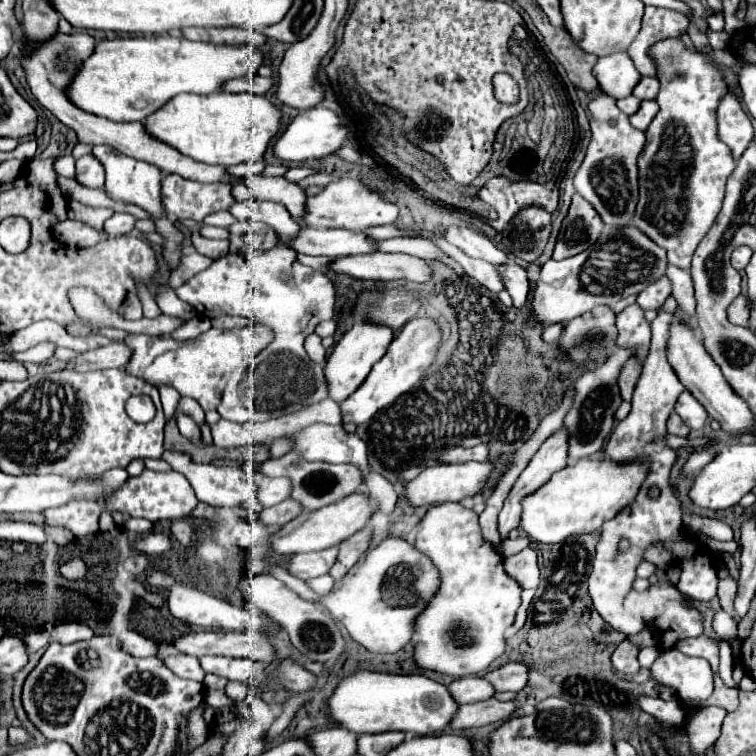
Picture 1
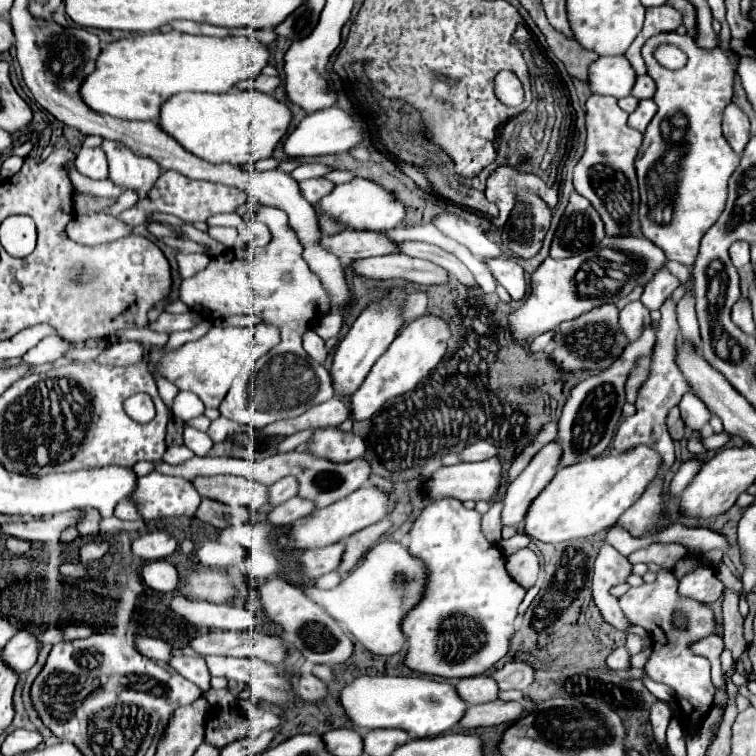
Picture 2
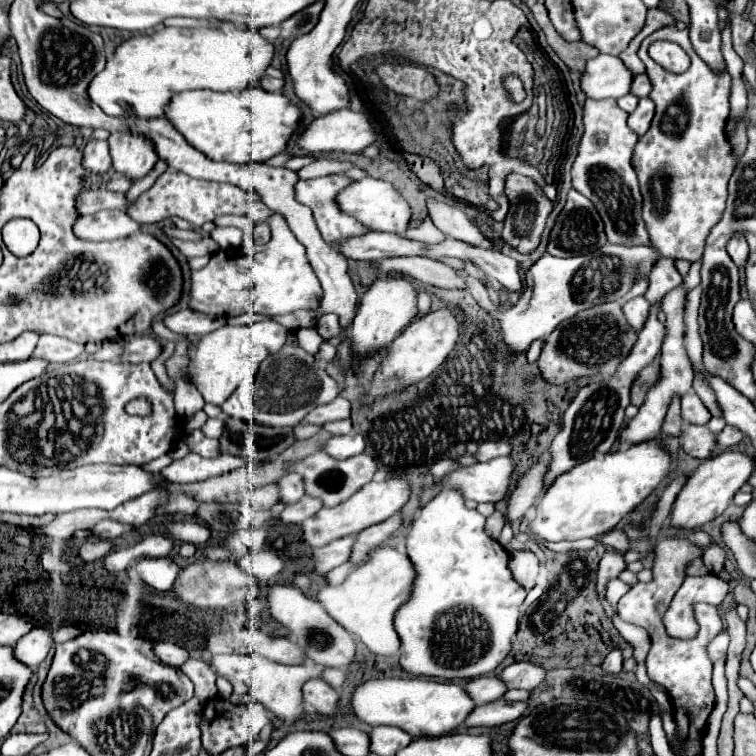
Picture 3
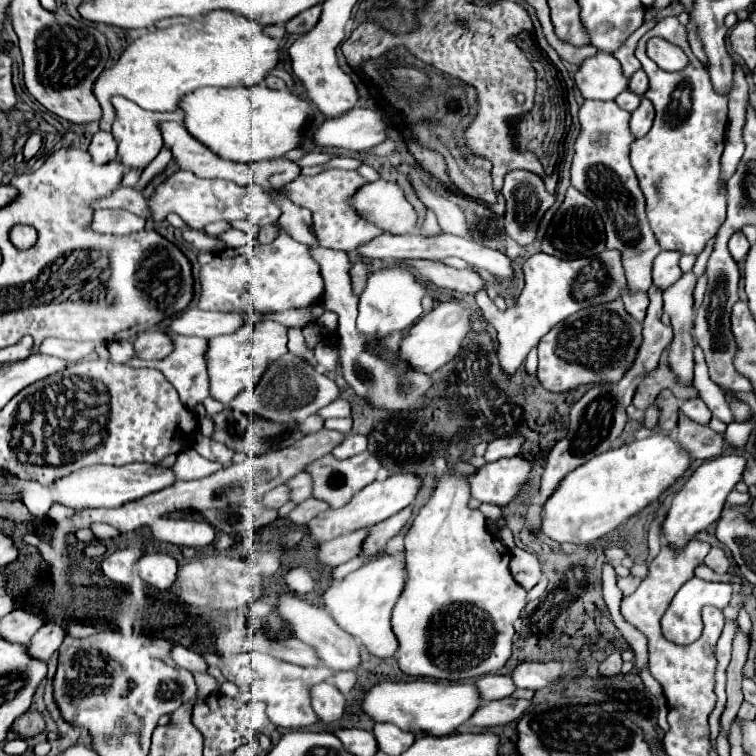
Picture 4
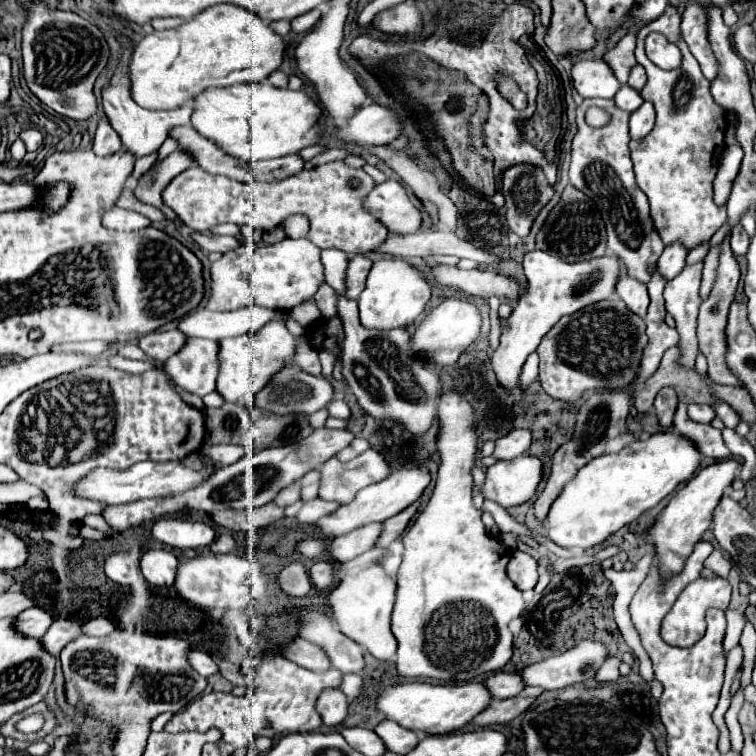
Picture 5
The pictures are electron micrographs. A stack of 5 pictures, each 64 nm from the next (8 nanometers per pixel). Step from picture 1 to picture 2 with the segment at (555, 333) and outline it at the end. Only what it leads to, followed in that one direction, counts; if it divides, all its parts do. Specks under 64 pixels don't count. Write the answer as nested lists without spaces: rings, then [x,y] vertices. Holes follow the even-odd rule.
[[[550,331],[538,335],[529,345],[530,351],[536,353],[544,350],[548,346],[548,344],[553,340],[554,334],[554,331]]]

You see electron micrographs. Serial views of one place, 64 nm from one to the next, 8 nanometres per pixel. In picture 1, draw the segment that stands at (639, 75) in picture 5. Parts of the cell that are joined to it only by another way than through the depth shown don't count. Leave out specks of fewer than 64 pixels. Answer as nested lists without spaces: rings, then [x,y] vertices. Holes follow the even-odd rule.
[[[646,76],[646,78],[640,78],[640,82],[636,84],[636,88],[634,88],[632,94],[636,98],[640,98],[640,100],[654,100],[656,94],[658,94],[658,90],[660,90],[660,82],[656,78]]]

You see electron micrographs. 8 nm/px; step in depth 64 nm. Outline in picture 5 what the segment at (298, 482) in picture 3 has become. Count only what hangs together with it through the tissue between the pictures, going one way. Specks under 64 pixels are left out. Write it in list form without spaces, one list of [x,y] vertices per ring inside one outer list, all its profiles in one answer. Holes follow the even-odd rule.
[[[312,470],[308,472],[302,480],[302,500],[312,500],[318,496],[318,486],[320,486],[320,472],[318,470]]]

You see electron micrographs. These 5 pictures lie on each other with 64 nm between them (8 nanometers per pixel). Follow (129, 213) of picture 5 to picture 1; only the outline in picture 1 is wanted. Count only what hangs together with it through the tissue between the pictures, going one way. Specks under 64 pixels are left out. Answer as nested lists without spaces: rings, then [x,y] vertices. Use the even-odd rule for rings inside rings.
[[[64,220],[64,224],[56,226],[56,238],[64,240],[66,244],[72,246],[96,246],[98,242],[110,238],[106,232],[94,230],[86,222],[76,222],[76,220]]]

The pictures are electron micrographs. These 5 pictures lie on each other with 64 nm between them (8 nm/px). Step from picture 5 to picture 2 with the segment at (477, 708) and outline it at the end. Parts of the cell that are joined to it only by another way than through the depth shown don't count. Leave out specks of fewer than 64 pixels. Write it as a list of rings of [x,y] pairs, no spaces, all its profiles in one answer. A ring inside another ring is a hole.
[[[358,676],[340,694],[348,718],[358,730],[376,728],[400,728],[412,738],[440,736],[452,730],[464,716],[468,704],[458,696],[456,688],[448,682],[436,682],[430,678],[404,678],[404,676]],[[392,724],[392,726],[370,726]]]

